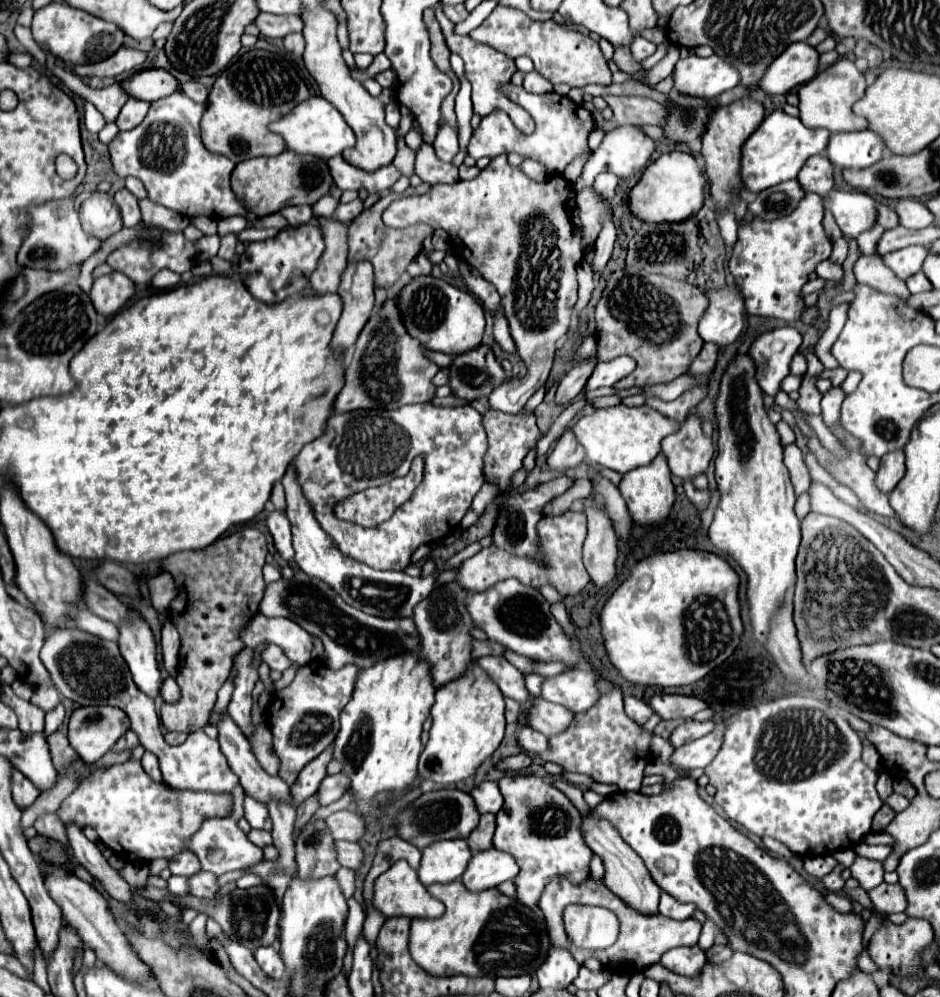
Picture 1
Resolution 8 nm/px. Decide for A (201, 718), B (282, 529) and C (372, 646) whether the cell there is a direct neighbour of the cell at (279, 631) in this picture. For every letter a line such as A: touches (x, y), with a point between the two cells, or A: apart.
A: touches (245, 626)
B: apart
C: touches (287, 619)

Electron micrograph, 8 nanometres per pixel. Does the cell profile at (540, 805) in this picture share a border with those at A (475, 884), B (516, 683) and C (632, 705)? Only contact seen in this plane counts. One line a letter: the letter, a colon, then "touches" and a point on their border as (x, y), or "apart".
A: touches (512, 856)
B: apart
C: apart

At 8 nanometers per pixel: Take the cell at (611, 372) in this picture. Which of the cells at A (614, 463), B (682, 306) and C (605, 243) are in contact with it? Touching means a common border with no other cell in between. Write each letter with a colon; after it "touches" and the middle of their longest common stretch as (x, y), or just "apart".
A: apart
B: touches (615, 358)
C: apart

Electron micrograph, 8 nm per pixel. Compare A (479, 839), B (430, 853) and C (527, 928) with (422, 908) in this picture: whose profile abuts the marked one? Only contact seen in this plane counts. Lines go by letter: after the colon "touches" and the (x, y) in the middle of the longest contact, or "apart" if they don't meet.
A: apart
B: touches (420, 879)
C: touches (438, 900)

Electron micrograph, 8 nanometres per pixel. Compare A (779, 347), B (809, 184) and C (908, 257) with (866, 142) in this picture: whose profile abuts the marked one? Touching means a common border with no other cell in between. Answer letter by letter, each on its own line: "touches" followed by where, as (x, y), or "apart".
A: apart
B: touches (830, 160)
C: apart

